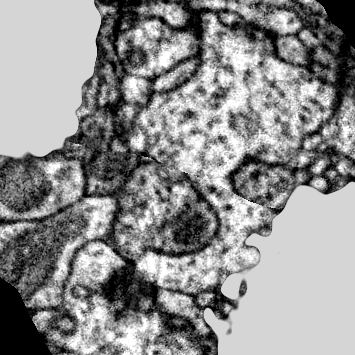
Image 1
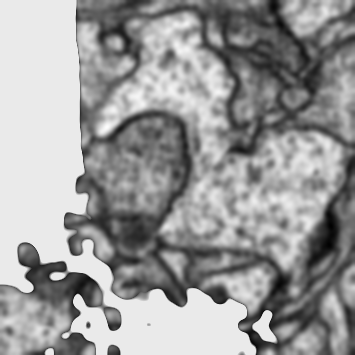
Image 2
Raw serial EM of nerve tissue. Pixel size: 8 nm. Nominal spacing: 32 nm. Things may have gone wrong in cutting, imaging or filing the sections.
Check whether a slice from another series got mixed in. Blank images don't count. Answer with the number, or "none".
none

